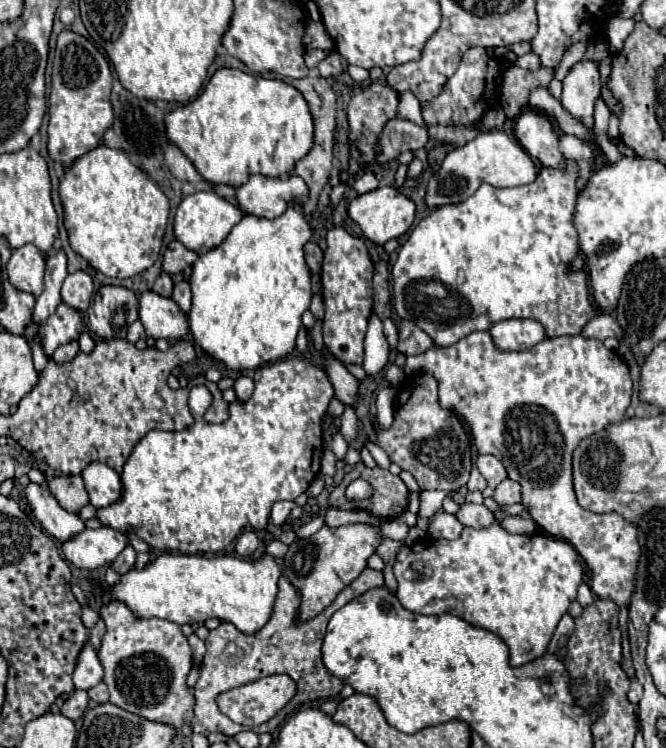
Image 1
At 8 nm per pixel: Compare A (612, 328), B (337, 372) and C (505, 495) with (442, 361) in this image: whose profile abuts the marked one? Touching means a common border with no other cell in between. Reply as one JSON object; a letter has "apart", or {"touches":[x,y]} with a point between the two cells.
{"A":{"touches":[590,337]},"B":"apart","C":{"touches":[519,485]}}

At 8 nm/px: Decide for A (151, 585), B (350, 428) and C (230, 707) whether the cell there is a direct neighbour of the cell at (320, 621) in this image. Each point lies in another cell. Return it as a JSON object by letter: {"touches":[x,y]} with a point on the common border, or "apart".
{"A":{"touches":[265,622]},"B":"apart","C":{"touches":[252,682]}}

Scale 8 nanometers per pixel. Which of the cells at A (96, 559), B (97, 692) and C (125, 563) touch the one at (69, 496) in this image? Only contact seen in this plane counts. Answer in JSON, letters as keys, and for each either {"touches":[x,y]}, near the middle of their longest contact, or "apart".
{"A":"apart","B":"apart","C":"apart"}

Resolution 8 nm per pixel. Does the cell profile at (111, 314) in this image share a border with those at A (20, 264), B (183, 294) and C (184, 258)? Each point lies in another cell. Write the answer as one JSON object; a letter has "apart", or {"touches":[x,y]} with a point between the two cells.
{"A":"apart","B":"apart","C":"apart"}

